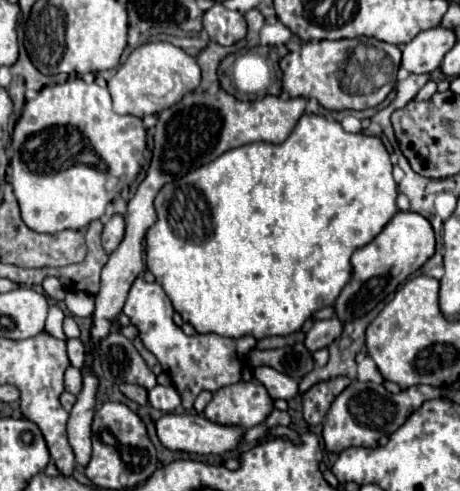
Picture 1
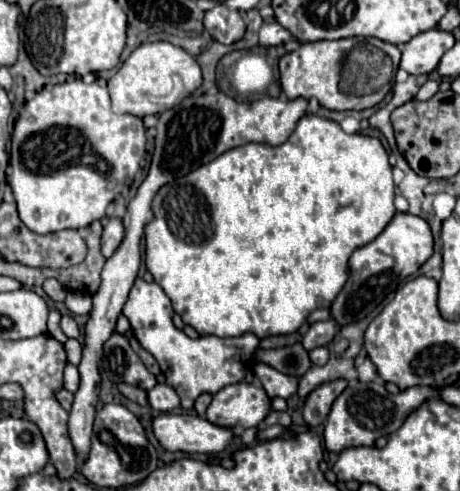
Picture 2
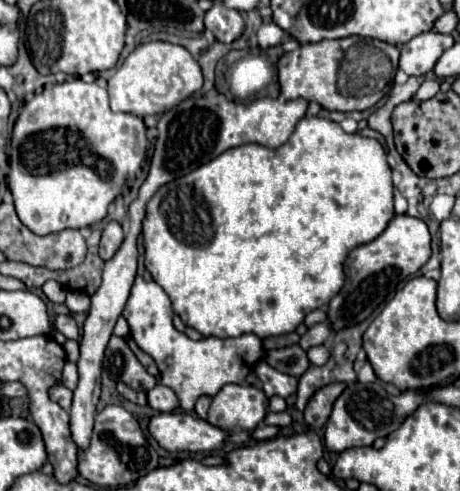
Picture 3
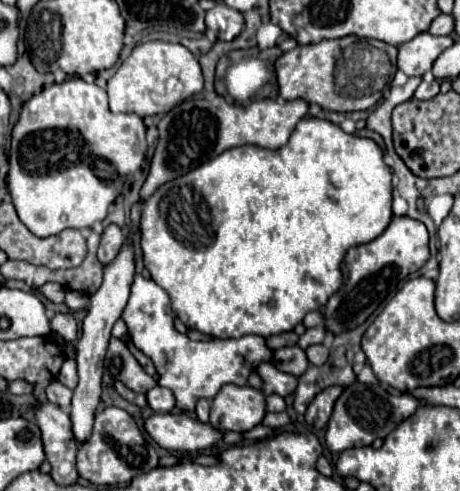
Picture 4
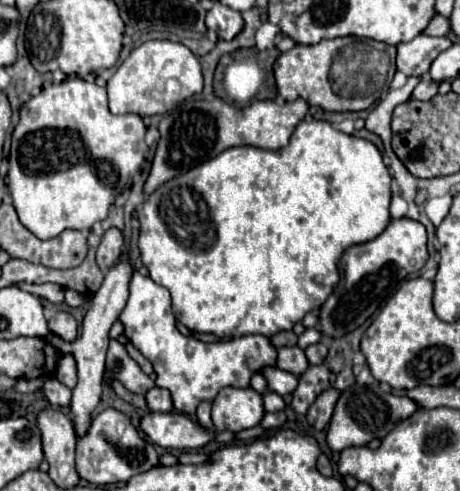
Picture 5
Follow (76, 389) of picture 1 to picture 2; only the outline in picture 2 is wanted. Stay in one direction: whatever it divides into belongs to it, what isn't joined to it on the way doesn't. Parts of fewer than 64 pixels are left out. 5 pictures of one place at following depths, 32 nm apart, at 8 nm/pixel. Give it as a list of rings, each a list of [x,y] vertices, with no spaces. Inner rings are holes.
[[[68,364],[66,370],[64,370],[64,388],[68,392],[76,392],[80,386],[80,374],[78,374],[78,368],[74,364]]]

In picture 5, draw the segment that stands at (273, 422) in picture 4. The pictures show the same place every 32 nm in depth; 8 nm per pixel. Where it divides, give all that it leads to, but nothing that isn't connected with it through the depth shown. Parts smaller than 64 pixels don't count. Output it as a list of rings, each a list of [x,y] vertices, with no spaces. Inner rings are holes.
[[[284,411],[270,413],[266,412],[260,425],[265,429],[282,427],[287,421],[287,415]]]

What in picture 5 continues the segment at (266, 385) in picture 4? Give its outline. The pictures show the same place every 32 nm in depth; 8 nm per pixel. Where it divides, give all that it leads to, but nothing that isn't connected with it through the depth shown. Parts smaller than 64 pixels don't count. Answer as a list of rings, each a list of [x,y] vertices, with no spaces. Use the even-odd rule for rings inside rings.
[[[266,366],[260,370],[260,374],[266,378],[268,392],[276,392],[280,396],[292,394],[298,386],[296,376],[292,376],[290,372],[280,372],[280,368],[276,368],[276,366]]]

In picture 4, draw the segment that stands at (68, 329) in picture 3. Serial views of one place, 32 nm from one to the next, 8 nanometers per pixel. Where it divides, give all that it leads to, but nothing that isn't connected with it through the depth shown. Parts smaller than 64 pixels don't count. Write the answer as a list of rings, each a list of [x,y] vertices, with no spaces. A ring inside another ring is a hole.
[[[56,314],[52,320],[52,332],[60,334],[66,342],[76,342],[78,340],[78,324],[72,318],[72,314]]]

